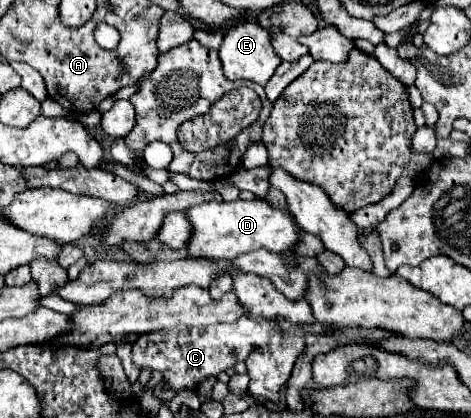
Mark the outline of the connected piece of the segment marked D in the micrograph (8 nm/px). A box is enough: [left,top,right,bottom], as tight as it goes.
[184,197,300,259]

